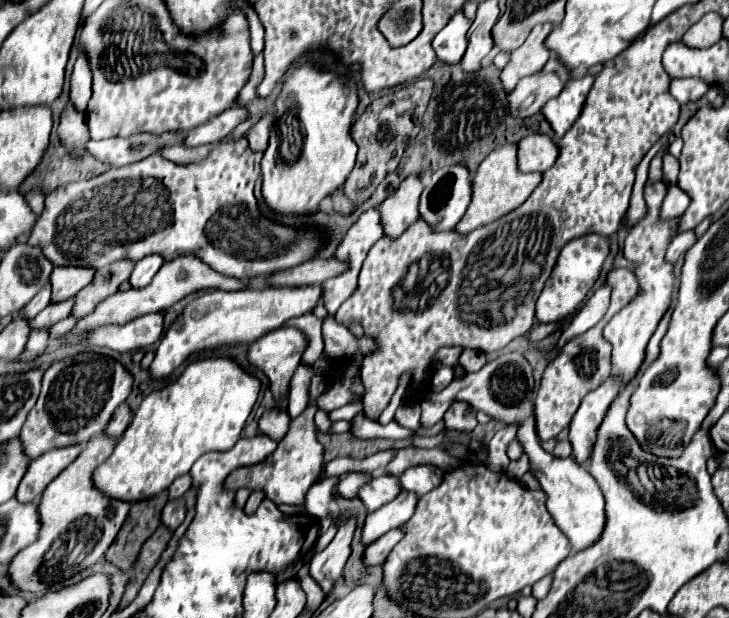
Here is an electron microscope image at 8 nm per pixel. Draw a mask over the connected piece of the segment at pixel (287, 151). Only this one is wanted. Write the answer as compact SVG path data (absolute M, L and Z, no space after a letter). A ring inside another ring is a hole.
M316 65L290 69L274 103L274 125L268 149L262 157L262 195L278 213L312 213L320 201L344 185L356 159L356 143L350 137L352 117L358 107L356 85Z

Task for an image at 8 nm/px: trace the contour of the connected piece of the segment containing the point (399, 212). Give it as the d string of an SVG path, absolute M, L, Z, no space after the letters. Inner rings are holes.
M420 173L408 175L400 183L396 193L380 205L382 225L384 225L384 233L388 237L402 235L420 217L418 201L420 201L422 189L424 189L424 185L420 181Z

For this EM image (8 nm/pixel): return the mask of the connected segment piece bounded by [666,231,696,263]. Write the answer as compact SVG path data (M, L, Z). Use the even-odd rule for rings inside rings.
M686 231L686 233L680 233L672 243L670 243L670 247L668 247L668 255L666 255L666 259L668 259L668 263L676 263L676 259L682 255L682 253L686 253L692 245L694 245L694 231Z

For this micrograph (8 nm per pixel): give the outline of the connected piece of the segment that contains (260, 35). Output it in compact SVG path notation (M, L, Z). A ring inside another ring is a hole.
M248 9L248 23L250 23L250 35L252 35L252 51L254 55L258 55L262 53L262 47L264 47L264 27L252 9Z

